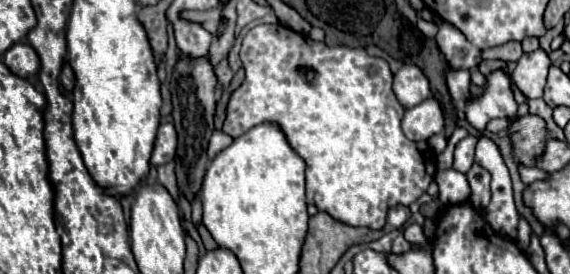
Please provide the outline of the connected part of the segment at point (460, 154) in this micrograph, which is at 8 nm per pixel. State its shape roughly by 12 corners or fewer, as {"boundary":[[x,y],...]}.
{"boundary":[[475,136],[463,138],[455,148],[453,168],[467,172],[475,160]]}

